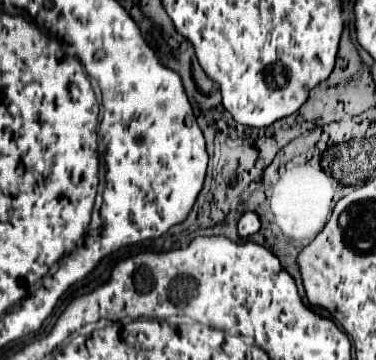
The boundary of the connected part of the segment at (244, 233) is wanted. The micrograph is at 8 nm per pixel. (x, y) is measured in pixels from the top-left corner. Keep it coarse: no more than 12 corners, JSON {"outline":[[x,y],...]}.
{"outline":[[245,212],[239,220],[239,236],[247,238],[261,228],[257,212]]}

